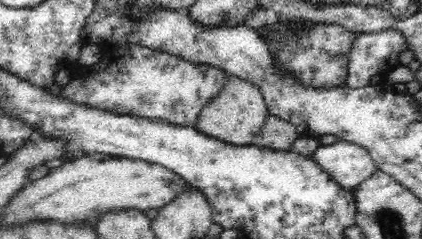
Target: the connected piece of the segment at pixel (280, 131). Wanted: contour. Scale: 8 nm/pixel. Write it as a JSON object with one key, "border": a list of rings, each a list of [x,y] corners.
{"border":[[[270,114],[252,145],[276,151],[289,151],[299,132],[300,130],[291,123]]]}

